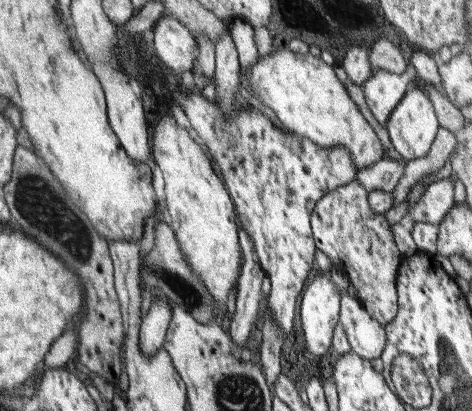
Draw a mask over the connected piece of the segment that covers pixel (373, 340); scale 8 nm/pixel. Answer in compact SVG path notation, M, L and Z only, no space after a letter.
M341 292L339 298L339 320L337 326L343 328L351 354L361 356L363 360L379 358L385 348L383 326L379 326L367 312L357 304L357 300L349 298Z

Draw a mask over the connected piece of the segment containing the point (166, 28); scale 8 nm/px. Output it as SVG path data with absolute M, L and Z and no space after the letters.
M167 16L155 22L153 30L153 48L157 60L173 72L195 72L193 48L197 46L195 36L185 28L179 20L171 20Z

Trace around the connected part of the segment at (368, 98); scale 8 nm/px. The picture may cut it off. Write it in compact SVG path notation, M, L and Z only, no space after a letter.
M407 70L403 74L391 74L391 72L375 72L369 76L369 80L361 86L363 88L363 98L373 114L373 118L379 122L379 126L385 128L387 118L395 110L395 106L401 102L405 96L407 84L415 78L415 70Z

